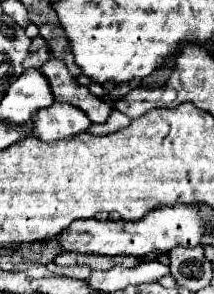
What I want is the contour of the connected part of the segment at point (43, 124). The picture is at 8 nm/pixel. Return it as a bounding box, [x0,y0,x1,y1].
[30,101,90,143]

